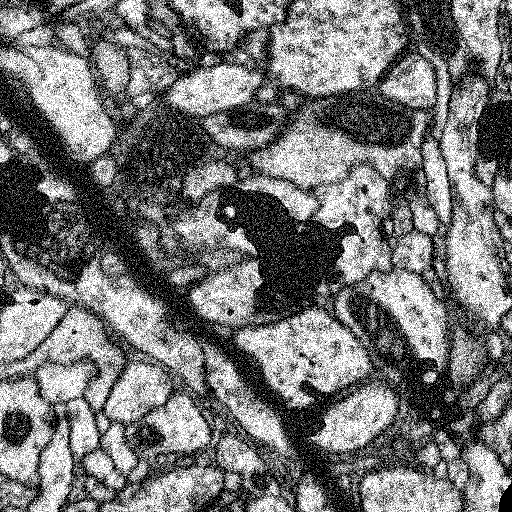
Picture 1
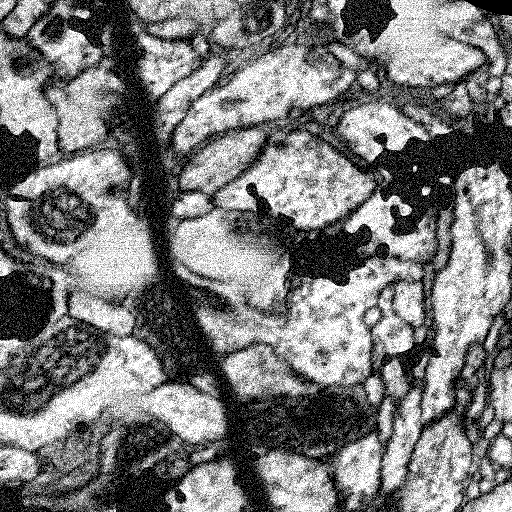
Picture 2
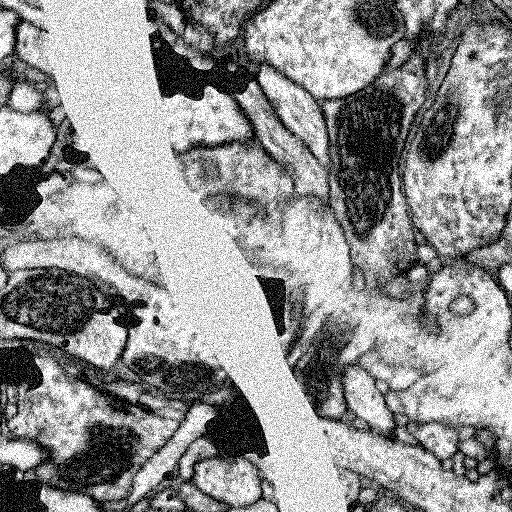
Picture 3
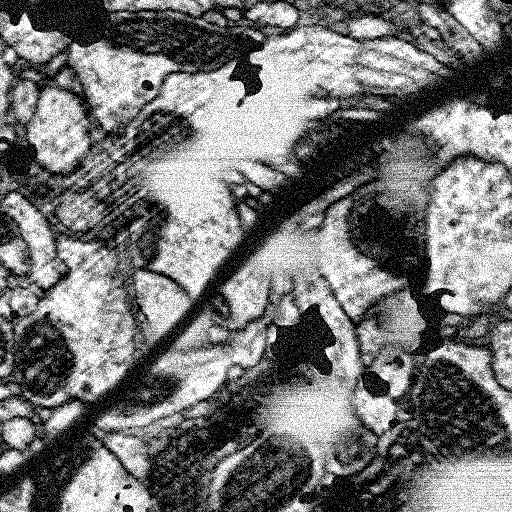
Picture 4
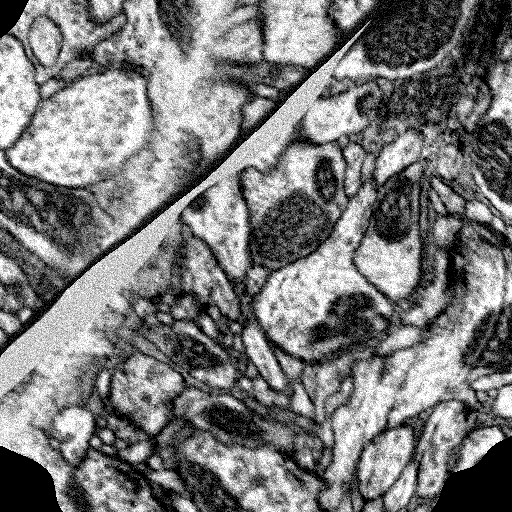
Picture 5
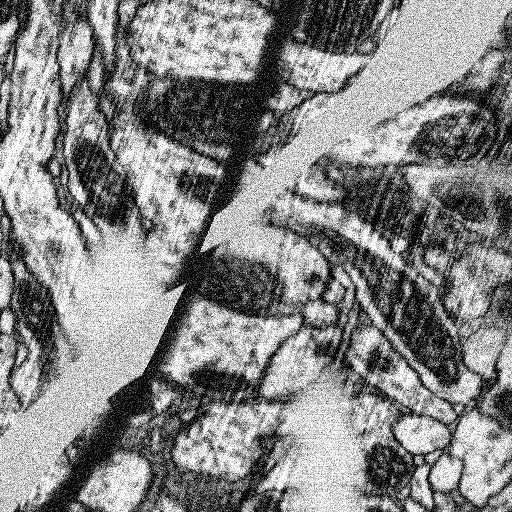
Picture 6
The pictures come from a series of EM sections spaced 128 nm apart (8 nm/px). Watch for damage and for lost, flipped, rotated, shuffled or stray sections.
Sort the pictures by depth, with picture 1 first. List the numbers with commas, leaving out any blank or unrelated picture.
1, 2, 6, 4, 5, 3

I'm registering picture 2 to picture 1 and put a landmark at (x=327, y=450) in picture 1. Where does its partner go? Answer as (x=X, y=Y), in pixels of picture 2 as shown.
(x=364, y=99)

